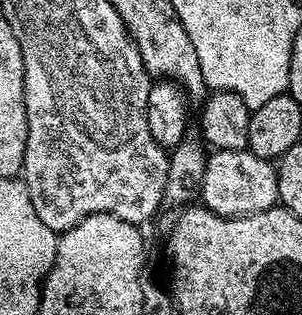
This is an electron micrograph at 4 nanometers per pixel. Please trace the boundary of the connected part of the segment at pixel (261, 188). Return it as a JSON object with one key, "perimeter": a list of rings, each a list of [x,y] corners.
{"perimeter":[[[249,149],[239,151],[215,150],[208,153],[205,176],[201,187],[201,202],[222,218],[244,218],[265,212],[279,202],[276,167]]]}

